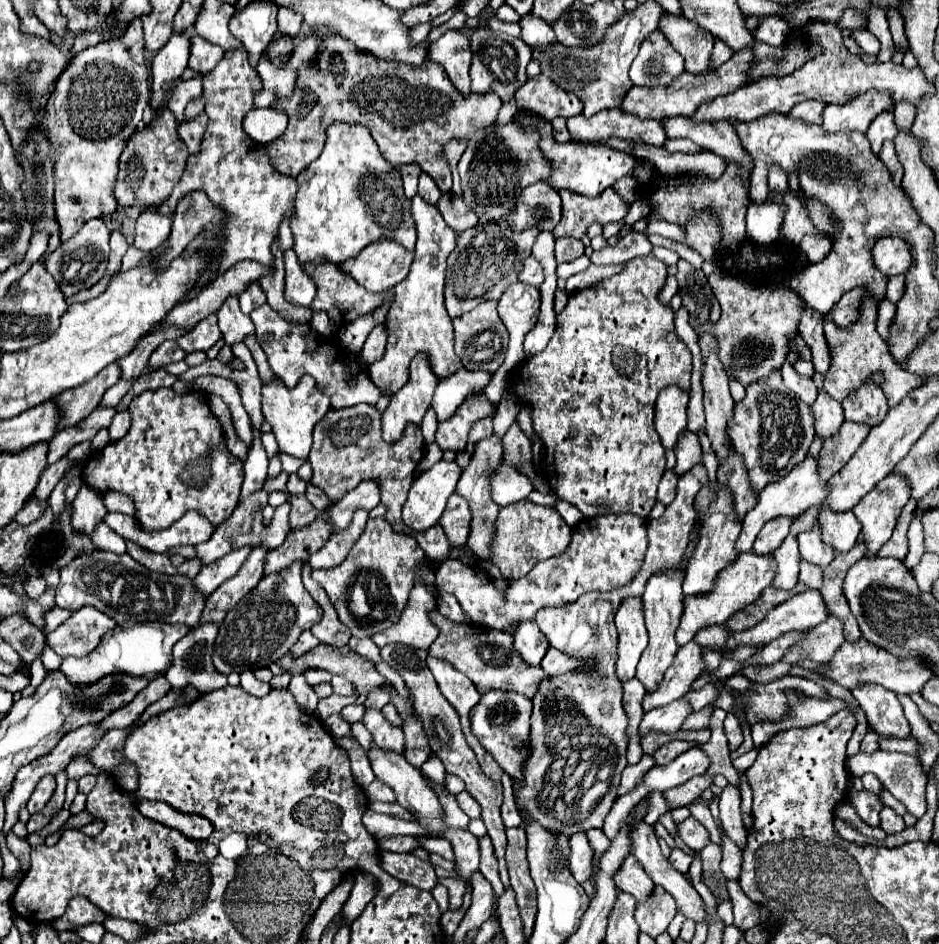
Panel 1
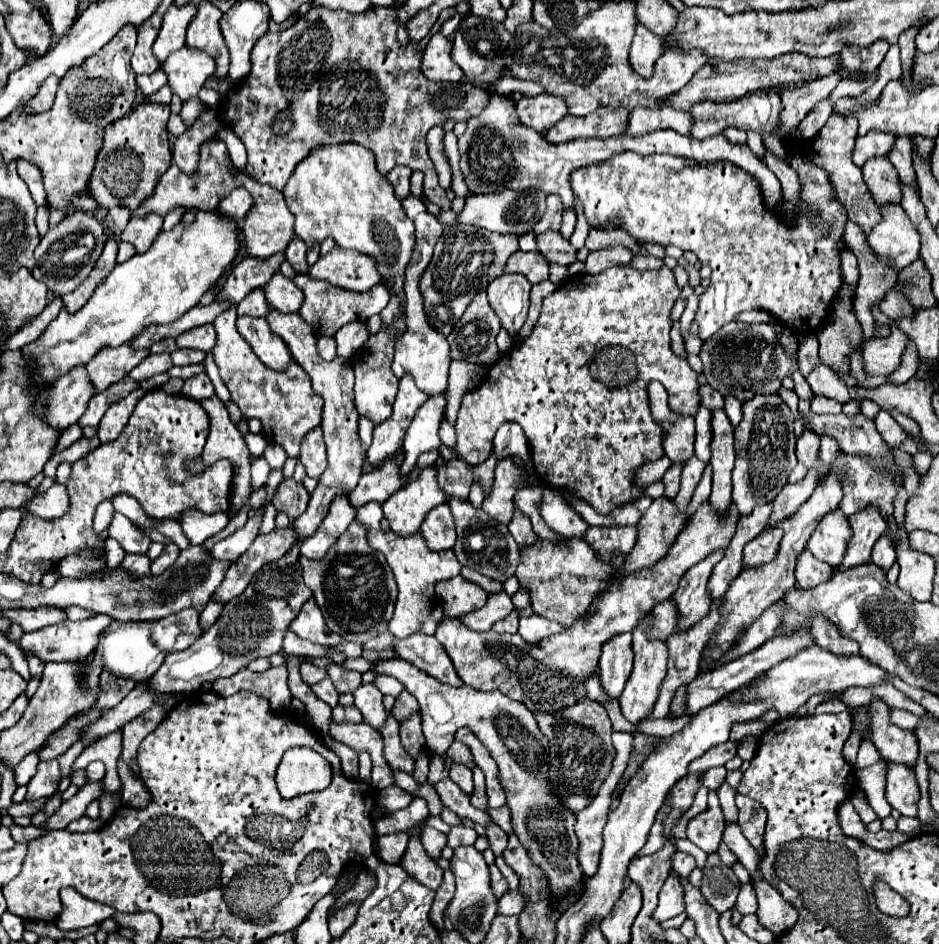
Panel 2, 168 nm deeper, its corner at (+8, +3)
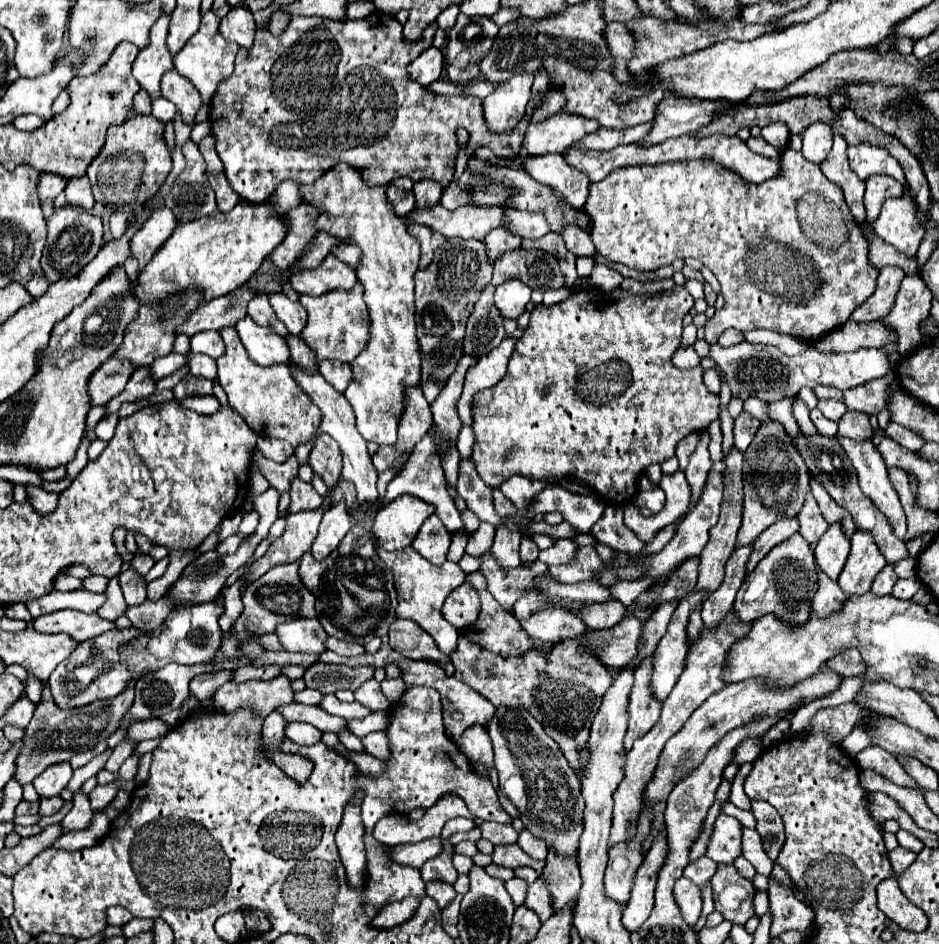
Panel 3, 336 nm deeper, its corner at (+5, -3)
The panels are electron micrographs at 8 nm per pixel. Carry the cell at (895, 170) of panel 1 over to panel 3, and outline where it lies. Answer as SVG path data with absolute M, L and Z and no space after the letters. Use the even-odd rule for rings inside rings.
M876 174L870 176L866 180L866 194L864 194L864 204L866 204L866 214L868 214L868 222L872 224L882 208L882 202L886 198L900 198L904 194L904 186L886 176L886 174Z

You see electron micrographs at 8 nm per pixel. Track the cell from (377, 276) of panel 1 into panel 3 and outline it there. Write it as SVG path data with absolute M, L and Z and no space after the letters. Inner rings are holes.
M328 254L318 268L300 270L298 274L294 274L294 278L290 278L290 284L298 294L310 294L310 296L320 296L336 288L352 290L356 282L358 280L352 266L340 262L332 254Z

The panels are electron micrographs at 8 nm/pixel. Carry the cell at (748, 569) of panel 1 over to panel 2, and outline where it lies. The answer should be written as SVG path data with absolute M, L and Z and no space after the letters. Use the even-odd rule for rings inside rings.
M673 600L659 602L651 610L651 616L655 616L655 624L651 626L651 636L659 636L659 640L665 642L675 632L675 626L679 620L679 612L677 612L675 602Z

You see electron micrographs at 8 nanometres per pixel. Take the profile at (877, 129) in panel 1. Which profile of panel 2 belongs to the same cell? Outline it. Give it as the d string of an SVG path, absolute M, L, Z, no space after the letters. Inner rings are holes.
M869 132L863 138L857 138L855 142L855 150L853 150L853 164L863 168L863 164L869 158L887 158L893 144L895 144L895 134L887 134L887 132Z

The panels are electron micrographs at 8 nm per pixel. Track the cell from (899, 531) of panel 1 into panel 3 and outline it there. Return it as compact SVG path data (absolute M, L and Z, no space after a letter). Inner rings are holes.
M886 564L886 566L876 574L874 584L872 584L872 592L878 594L878 596L886 596L886 594L892 592L892 586L894 586L896 580L898 580L898 576L896 576L894 568L892 568L890 564Z

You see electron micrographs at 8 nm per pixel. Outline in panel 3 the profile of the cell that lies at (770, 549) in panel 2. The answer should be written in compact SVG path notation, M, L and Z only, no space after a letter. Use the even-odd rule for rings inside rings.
M794 534L794 538L774 546L774 550L770 550L770 554L766 554L766 558L762 558L762 562L744 578L734 600L734 610L744 622L754 622L768 612L778 614L778 618L784 618L786 622L804 622L812 610L810 602L814 590L818 590L816 580L812 548L800 534Z

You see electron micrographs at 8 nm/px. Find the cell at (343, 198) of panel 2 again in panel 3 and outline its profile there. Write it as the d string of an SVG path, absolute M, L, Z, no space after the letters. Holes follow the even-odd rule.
M342 162L332 170L326 170L322 178L314 186L300 186L302 200L318 210L320 216L316 218L316 230L324 230L340 240L350 240L362 250L362 258L356 266L358 280L364 286L364 302L368 304L370 314L370 338L366 348L354 358L352 366L352 382L346 388L344 396L354 408L356 414L356 428L368 440L376 444L394 444L396 442L396 426L398 418L404 410L402 404L402 390L406 386L416 386L420 378L420 352L418 340L414 332L414 274L418 270L420 258L420 242L408 234L406 222L394 212L386 198L384 188L370 188L364 182L362 170Z

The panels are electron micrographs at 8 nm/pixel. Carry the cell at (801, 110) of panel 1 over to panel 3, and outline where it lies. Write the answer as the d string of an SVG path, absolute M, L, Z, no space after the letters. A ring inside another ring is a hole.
M814 122L804 134L802 134L802 154L810 160L820 164L822 158L828 156L832 146L832 130L824 122Z

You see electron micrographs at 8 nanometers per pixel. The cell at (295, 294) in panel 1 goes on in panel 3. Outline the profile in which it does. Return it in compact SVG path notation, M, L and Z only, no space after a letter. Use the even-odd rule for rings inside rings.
M270 292L268 294L270 304L276 312L276 316L286 324L290 334L300 334L306 326L306 310L300 302L290 300L284 292Z

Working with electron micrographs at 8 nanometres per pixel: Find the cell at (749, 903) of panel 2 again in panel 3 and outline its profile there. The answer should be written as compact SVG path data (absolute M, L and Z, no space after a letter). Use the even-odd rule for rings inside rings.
M756 890L756 894L754 894L754 912L758 918L768 912L768 898L766 898L766 892L762 892L762 890Z

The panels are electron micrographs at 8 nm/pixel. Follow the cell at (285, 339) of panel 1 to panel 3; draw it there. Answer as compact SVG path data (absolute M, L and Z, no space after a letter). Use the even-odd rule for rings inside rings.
M250 316L242 318L236 324L240 340L248 352L248 356L260 366L284 364L290 360L290 350L282 336L278 336L272 328L258 326Z

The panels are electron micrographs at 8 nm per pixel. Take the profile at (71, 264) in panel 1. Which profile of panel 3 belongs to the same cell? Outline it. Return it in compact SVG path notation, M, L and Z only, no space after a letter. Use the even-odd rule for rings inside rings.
M62 208L54 212L48 220L48 240L40 260L48 284L54 284L62 278L74 278L76 274L80 274L80 270L102 248L102 234L102 220L98 216L92 216L90 212L82 212L76 208Z

